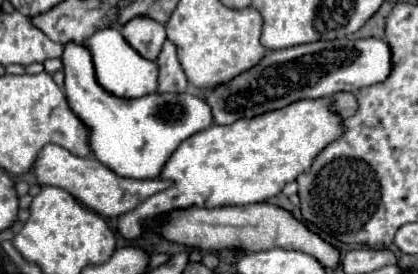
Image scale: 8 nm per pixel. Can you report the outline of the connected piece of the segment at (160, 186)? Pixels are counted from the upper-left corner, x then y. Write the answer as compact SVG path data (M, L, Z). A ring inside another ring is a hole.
M45 144L33 164L33 174L37 176L39 186L57 186L67 190L73 198L77 198L83 206L97 212L99 216L113 218L121 216L129 210L133 210L139 202L147 200L149 196L165 190L171 182L169 180L131 180L121 178L115 172L111 172L107 166L103 166L95 158L79 158L69 154L65 148L57 144Z

